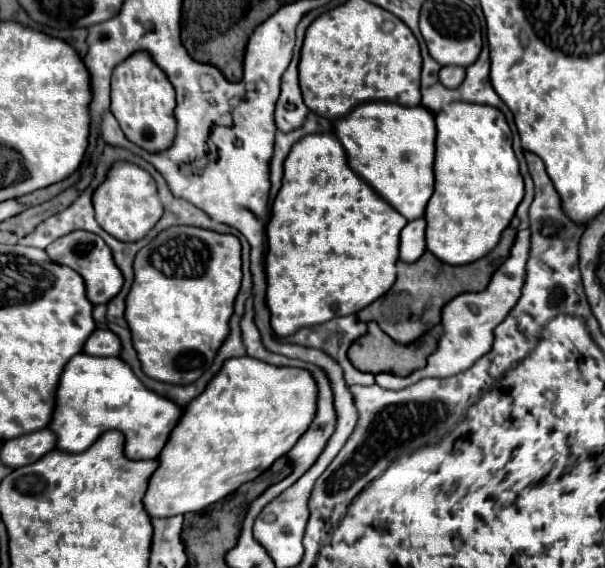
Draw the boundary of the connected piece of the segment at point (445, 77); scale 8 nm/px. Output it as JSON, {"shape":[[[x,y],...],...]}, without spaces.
{"shape":[[[442,67],[440,69],[440,83],[446,85],[448,89],[456,89],[464,81],[464,71],[466,71],[464,67]]]}

